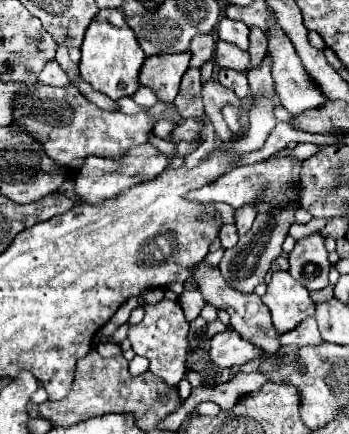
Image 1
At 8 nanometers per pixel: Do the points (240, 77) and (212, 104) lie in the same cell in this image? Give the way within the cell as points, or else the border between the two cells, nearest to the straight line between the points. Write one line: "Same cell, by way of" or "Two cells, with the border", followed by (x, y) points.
Two cells, with the border (215, 76), (220, 84), (233, 90), (239, 99)

